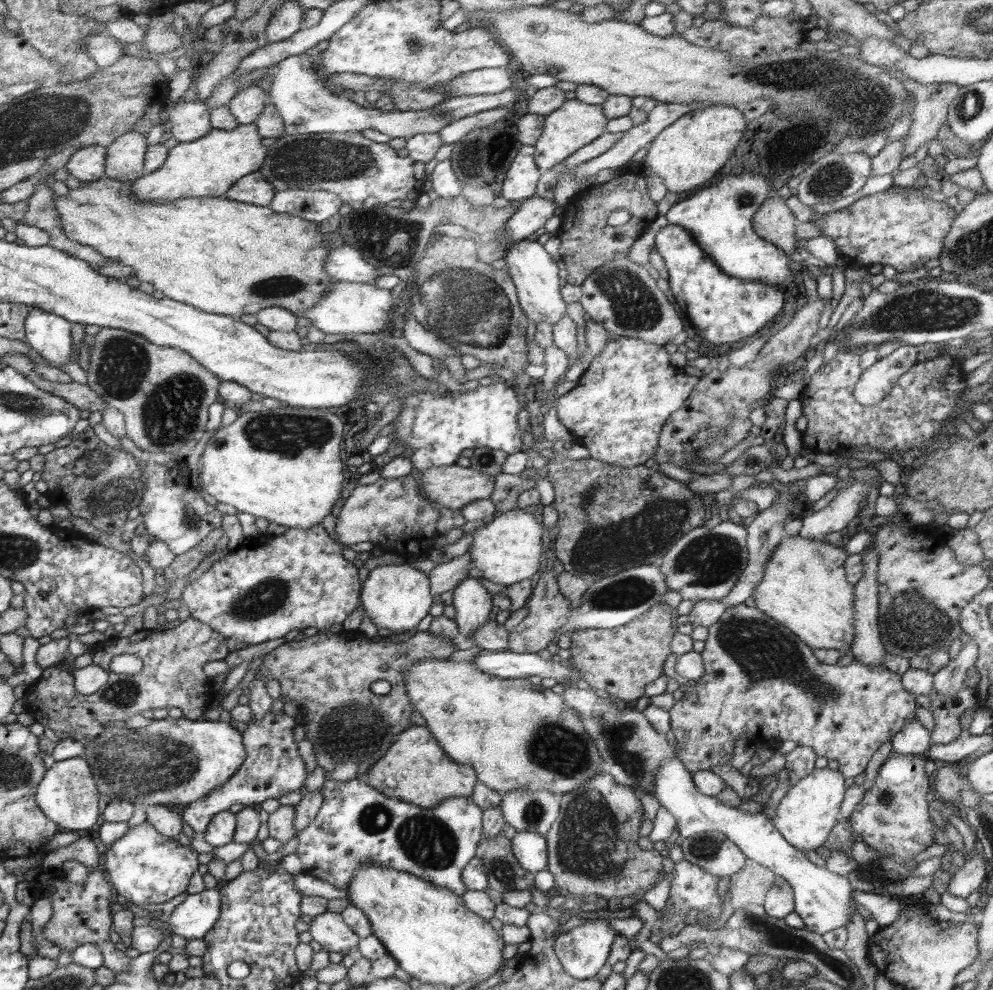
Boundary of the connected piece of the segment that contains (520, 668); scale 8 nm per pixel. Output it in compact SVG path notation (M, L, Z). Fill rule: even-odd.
M483 650L470 662L481 672L498 678L529 679L531 676L552 678L557 681L572 680L573 670L565 663L545 660L538 654L516 654L514 652L491 652Z

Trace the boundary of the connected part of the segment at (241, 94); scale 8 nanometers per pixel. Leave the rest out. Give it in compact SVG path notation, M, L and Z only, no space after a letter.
M248 85L234 95L227 107L240 125L252 124L261 118L269 99L269 93L260 86Z

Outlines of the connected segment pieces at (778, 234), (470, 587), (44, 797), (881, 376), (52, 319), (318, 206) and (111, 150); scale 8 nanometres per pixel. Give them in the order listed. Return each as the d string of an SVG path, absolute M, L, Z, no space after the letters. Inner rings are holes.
M778 194L774 198L767 199L762 204L757 215L753 217L753 228L758 236L771 241L784 252L796 251L796 236L794 236L794 224L796 218L790 212L790 208L784 204L784 198Z
M474 577L464 578L453 590L452 604L456 610L453 622L457 626L458 639L472 637L486 622L494 604L492 594Z
M84 757L54 762L37 790L37 803L42 812L64 831L98 828L98 824L103 823L102 812L106 810L108 801L109 799L97 787L92 768Z
M902 344L896 348L892 354L888 354L886 358L878 359L878 361L867 368L864 371L864 374L861 375L860 382L854 387L854 397L860 401L862 405L866 405L867 407L882 402L885 396L890 394L890 391L895 386L898 378L919 362L918 353L916 345Z
M29 308L24 322L25 342L34 348L46 362L62 368L72 356L71 322L40 308Z
M291 189L275 193L269 208L317 224L339 212L344 202L337 195L321 189Z
M126 132L107 147L105 177L122 182L134 182L145 174L147 136L140 132Z

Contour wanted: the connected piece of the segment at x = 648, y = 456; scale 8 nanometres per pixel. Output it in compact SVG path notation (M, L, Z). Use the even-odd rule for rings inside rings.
M615 337L604 347L602 354L590 361L586 372L577 381L578 385L556 398L557 417L570 431L575 442L588 448L592 458L626 468L649 464L661 444L661 431L669 416L684 406L698 382L698 377L690 376L684 368L680 370L670 364L664 346L642 339Z

